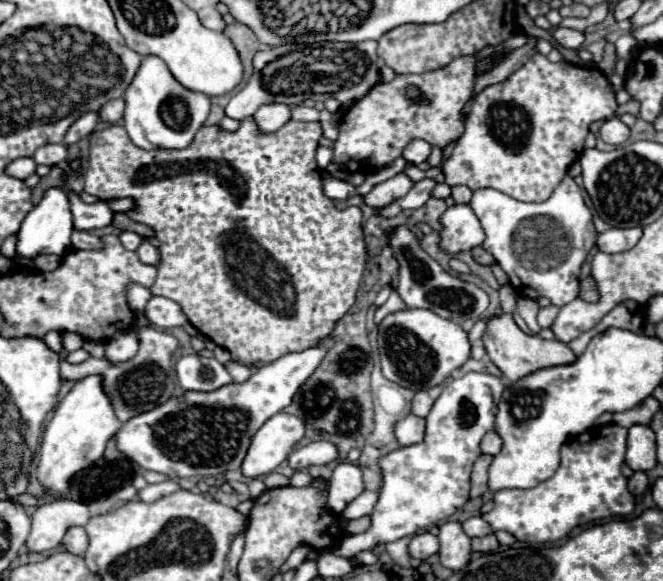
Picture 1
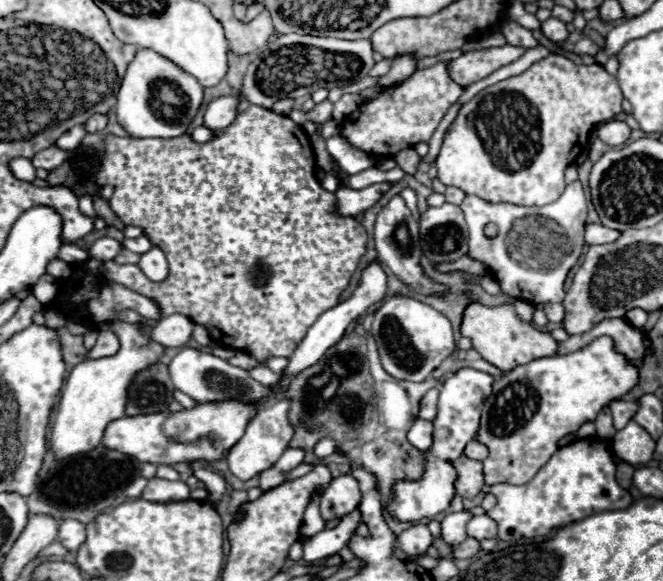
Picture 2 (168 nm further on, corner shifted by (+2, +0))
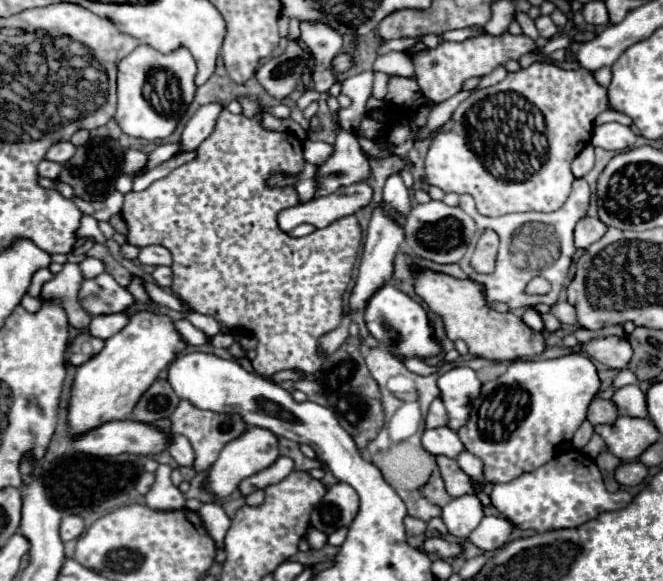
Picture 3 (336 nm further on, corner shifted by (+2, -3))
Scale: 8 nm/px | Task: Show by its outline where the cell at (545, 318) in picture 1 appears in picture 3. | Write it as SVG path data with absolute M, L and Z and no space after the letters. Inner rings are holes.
M556 302L556 304L550 308L550 312L552 312L562 324L568 324L568 326L576 324L576 308L574 308L572 304L568 304L568 302Z

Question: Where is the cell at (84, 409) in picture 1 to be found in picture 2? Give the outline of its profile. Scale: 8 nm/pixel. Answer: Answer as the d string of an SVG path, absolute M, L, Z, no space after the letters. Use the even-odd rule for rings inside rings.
M116 321L112 329L120 339L120 351L114 357L86 359L84 363L72 369L70 377L64 383L58 413L50 429L50 445L56 461L68 459L78 453L88 453L102 445L104 429L108 427L108 423L124 417L126 389L132 377L146 365L156 363L164 351L160 343L142 335L138 327L132 323Z

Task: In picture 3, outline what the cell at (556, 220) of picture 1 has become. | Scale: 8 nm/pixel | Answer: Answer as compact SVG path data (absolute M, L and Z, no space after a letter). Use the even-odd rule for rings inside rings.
M584 178L574 180L572 194L566 200L566 204L560 210L550 212L550 214L522 212L522 214L504 214L504 216L498 216L498 218L488 218L488 216L478 214L472 196L462 194L460 196L460 208L464 212L468 212L476 220L476 224L478 224L476 234L480 236L484 230L494 230L498 234L498 238L500 238L500 246L498 246L498 256L496 256L496 270L492 274L478 274L478 272L472 270L470 256L472 256L474 246L468 248L468 252L464 254L464 258L458 264L460 264L460 268L466 272L466 276L472 282L484 286L486 302L506 302L512 310L514 308L534 308L540 302L552 306L558 300L558 294L560 294L560 290L564 286L568 268L572 264L572 256L576 252L574 238L572 238L574 226L576 226L576 222L580 218L586 216L588 202L590 202L590 188L588 188ZM538 274L552 284L550 292L544 294L544 296L528 296L528 294L524 294L526 284Z

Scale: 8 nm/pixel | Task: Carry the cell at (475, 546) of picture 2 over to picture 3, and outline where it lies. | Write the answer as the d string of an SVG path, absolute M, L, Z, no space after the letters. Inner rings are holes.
M440 536L426 538L424 544L422 544L422 550L428 552L428 554L432 554L432 556L438 556L438 558L442 558L442 560L452 558L452 556L458 556L458 554L462 552L456 542L448 542L448 540L440 538Z

